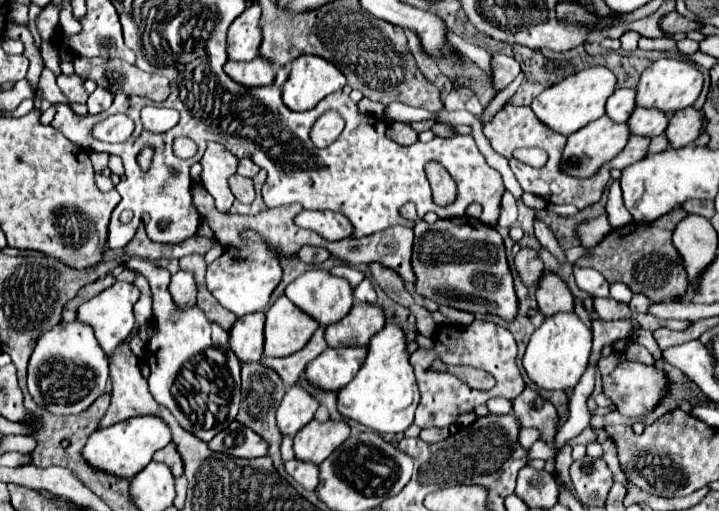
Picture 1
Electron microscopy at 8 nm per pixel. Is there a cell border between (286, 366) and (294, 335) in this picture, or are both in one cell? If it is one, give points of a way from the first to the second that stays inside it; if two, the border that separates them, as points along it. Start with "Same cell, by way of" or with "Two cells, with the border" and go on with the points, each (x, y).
Two cells, with the border (264, 358), (288, 357), (289, 355), (292, 355), (293, 353), (300, 351), (311, 340), (313, 333), (317, 331), (320, 325)

